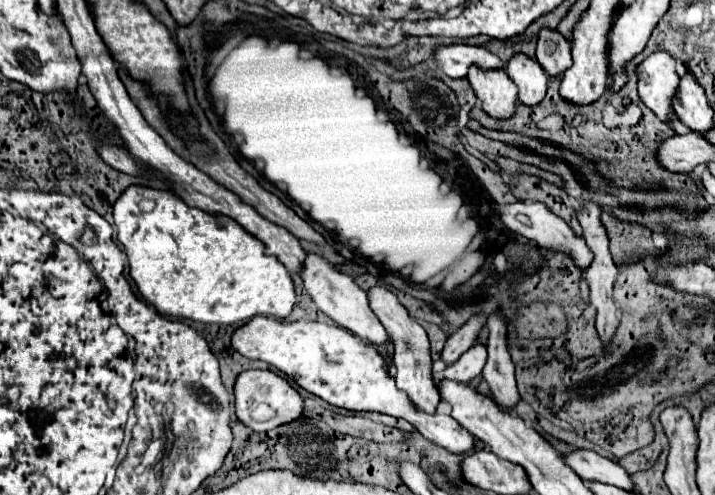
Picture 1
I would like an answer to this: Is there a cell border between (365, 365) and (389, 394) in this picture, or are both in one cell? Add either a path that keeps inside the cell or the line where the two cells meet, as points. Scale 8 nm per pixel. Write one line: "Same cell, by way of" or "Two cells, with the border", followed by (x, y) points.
Same cell, by way of (379, 378)

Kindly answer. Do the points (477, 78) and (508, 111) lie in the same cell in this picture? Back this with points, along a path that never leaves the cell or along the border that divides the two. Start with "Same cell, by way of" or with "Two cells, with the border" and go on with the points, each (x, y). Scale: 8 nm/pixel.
Same cell, by way of (488, 84)

